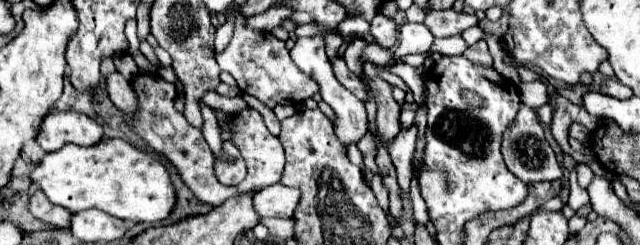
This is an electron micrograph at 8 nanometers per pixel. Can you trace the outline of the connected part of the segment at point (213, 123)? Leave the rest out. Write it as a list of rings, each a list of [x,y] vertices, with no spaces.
[[[199,101],[199,107],[201,107],[201,115],[203,115],[203,125],[201,125],[201,133],[207,141],[207,145],[211,147],[211,151],[215,155],[221,153],[221,145],[223,141],[219,141],[219,123],[217,123],[217,115],[211,107],[207,107],[203,101]]]

